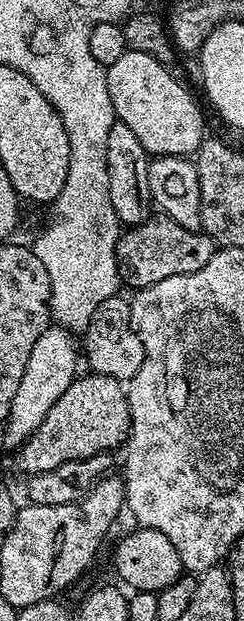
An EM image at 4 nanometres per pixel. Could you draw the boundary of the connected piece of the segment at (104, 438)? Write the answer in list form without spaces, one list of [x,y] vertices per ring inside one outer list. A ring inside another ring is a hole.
[[[85,372],[73,379],[71,388],[67,388],[67,392],[63,392],[63,396],[59,396],[59,400],[55,400],[51,412],[47,412],[47,416],[43,416],[43,424],[39,424],[39,428],[34,434],[20,446],[18,454],[21,455],[18,456],[17,462],[29,476],[51,472],[51,468],[59,468],[59,464],[90,458],[93,454],[116,451],[116,446],[118,449],[128,436],[129,399],[126,387],[122,383],[116,382],[111,376]]]

